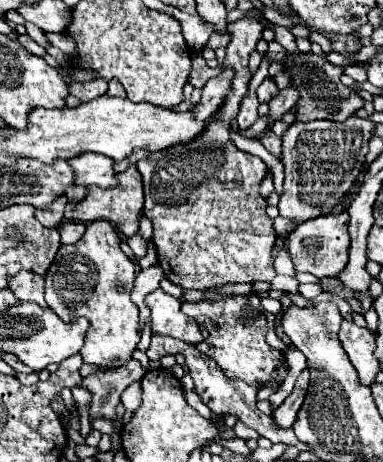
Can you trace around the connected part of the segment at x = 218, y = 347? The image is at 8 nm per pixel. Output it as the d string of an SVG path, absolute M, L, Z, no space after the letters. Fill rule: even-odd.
M256 294L234 296L218 302L194 302L184 304L182 310L202 324L210 336L198 344L198 350L216 360L228 378L236 378L248 384L258 384L260 388L272 382L276 368L286 366L286 356L280 350L274 350L266 344L266 318Z

